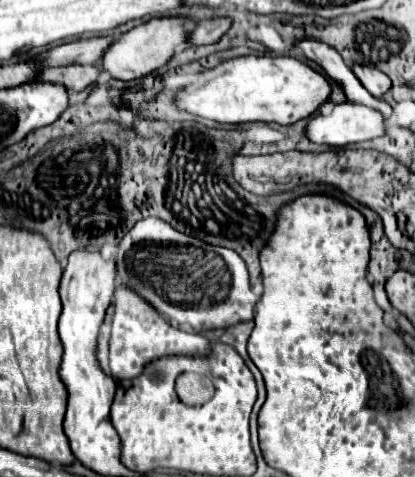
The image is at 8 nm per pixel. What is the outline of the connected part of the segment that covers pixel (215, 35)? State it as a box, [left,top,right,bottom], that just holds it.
[188,18,230,46]

